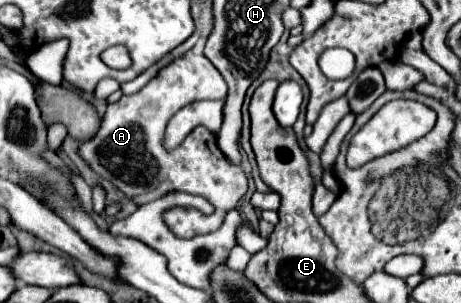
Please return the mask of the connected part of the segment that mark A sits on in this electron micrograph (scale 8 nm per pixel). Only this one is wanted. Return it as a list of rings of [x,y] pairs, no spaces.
[[[188,50],[184,56],[162,68],[140,92],[122,96],[118,102],[108,104],[102,126],[92,140],[82,144],[80,156],[90,164],[90,168],[104,180],[112,182],[128,198],[146,196],[158,190],[158,198],[168,192],[180,190],[188,194],[200,194],[214,204],[215,212],[206,216],[196,208],[174,206],[164,212],[166,226],[180,238],[192,238],[198,234],[214,232],[221,226],[226,213],[236,208],[238,200],[246,194],[248,182],[244,170],[232,164],[218,148],[216,136],[204,126],[196,126],[180,148],[166,152],[160,144],[162,128],[180,108],[196,100],[220,100],[228,92],[224,78],[210,64],[204,54],[194,54]]]

